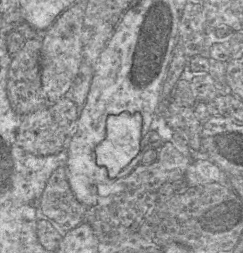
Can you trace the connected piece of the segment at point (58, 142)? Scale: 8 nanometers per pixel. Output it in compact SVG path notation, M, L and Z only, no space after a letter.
M49 106L23 116L16 137L20 148L37 156L60 152L66 148L67 140L53 120Z

